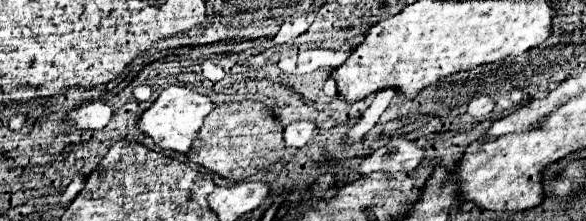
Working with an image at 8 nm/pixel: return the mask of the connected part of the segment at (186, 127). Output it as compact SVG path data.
M171 85L167 89L163 89L163 93L159 95L159 99L143 113L139 127L143 133L147 133L149 137L153 137L153 141L161 147L161 149L171 149L171 151L179 151L179 153L187 153L191 149L193 137L197 137L203 119L213 111L215 103L201 93L195 93L187 87L181 85Z

